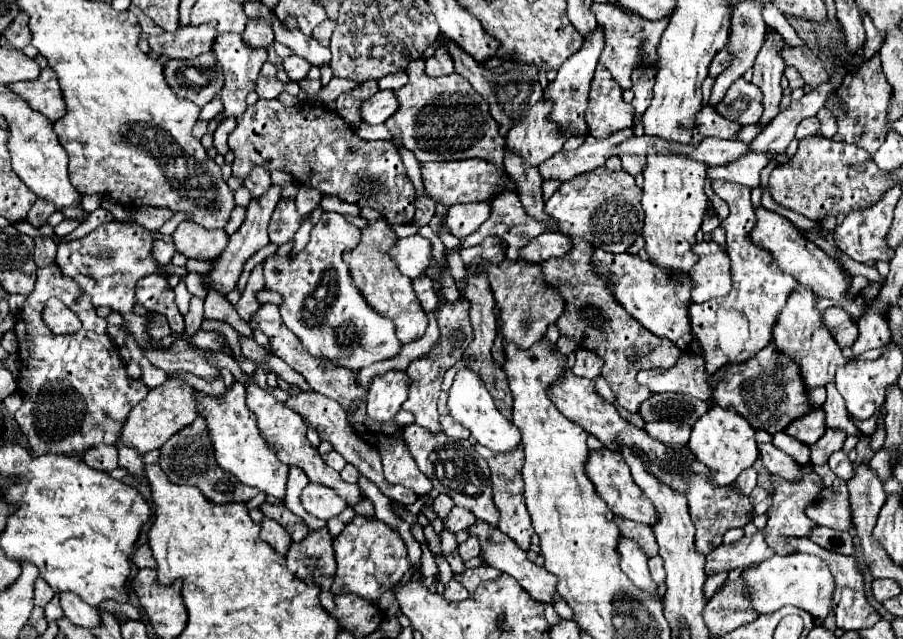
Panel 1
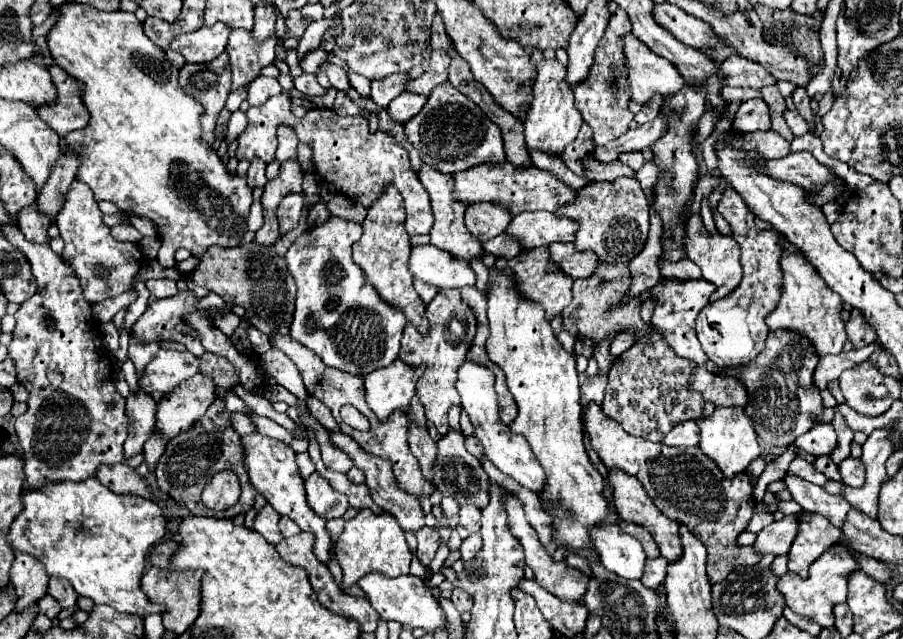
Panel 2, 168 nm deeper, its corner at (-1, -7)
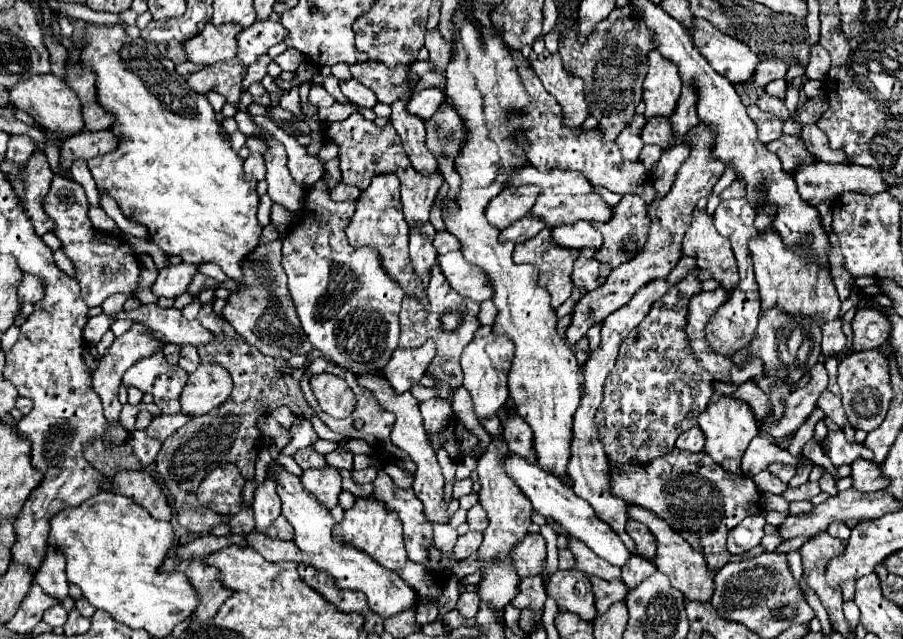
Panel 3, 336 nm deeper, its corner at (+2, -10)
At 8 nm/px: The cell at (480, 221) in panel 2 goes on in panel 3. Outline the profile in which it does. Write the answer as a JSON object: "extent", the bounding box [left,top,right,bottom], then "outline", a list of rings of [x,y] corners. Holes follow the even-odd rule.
{"extent":[485,187,537,229],"outline":[[[505,187],[501,195],[493,197],[485,215],[487,221],[499,229],[525,217],[537,199],[537,187]]]}

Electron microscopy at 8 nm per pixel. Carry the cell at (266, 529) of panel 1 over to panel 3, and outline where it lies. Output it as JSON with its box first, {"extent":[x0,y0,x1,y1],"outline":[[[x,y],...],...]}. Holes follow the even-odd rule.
{"extent":[253,475,281,531],"outline":[[[269,475],[253,495],[253,513],[255,513],[255,523],[259,531],[265,531],[281,513],[281,501],[277,495],[277,479]]]}

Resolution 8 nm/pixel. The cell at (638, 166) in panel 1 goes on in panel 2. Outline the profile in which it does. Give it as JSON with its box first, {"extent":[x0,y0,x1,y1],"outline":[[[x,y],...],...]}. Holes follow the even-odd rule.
{"extent":[620,152,644,172],"outline":[[[628,152],[628,154],[620,154],[620,162],[628,164],[634,172],[638,172],[644,166],[644,156],[640,152]]]}

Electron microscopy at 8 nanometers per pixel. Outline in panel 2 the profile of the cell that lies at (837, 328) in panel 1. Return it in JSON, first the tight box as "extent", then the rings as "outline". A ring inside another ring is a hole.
{"extent":[846,310,876,348],"outline":[[[858,310],[850,312],[850,318],[846,322],[846,334],[854,348],[862,348],[876,340],[876,332],[872,330],[870,324],[866,324],[866,320],[862,318],[862,314]]]}

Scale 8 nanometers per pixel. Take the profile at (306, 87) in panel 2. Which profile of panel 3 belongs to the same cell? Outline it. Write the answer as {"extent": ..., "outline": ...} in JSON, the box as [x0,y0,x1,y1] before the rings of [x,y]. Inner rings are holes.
{"extent":[309,85,335,107],"outline":[[[311,85],[309,101],[311,101],[315,107],[331,107],[331,105],[335,103],[335,99],[333,99],[321,85]]]}

